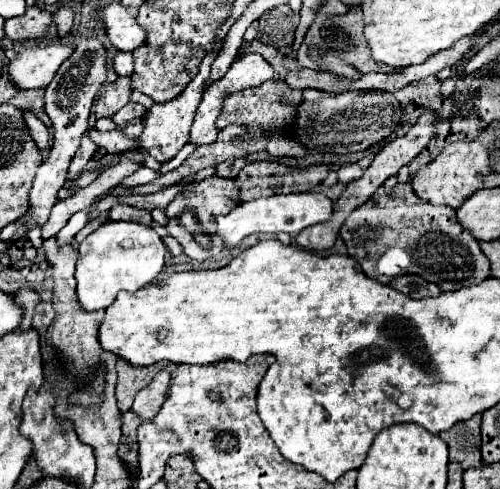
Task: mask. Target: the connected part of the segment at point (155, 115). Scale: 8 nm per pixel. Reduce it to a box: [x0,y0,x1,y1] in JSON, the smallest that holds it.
[135,55,215,163]

